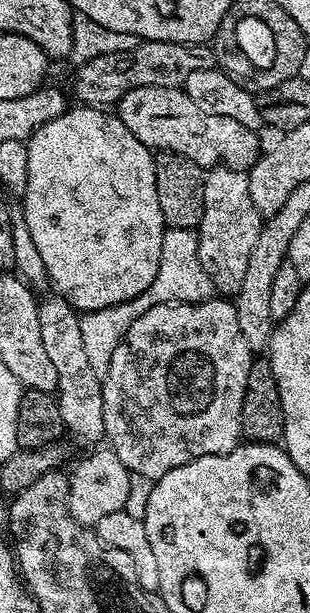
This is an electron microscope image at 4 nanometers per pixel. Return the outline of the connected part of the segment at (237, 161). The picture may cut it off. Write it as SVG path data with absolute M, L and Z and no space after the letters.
M142 87L120 97L117 104L120 121L152 152L172 151L189 157L199 167L210 169L221 166L234 171L247 171L260 157L259 135L241 121L205 113L182 89L177 87Z

